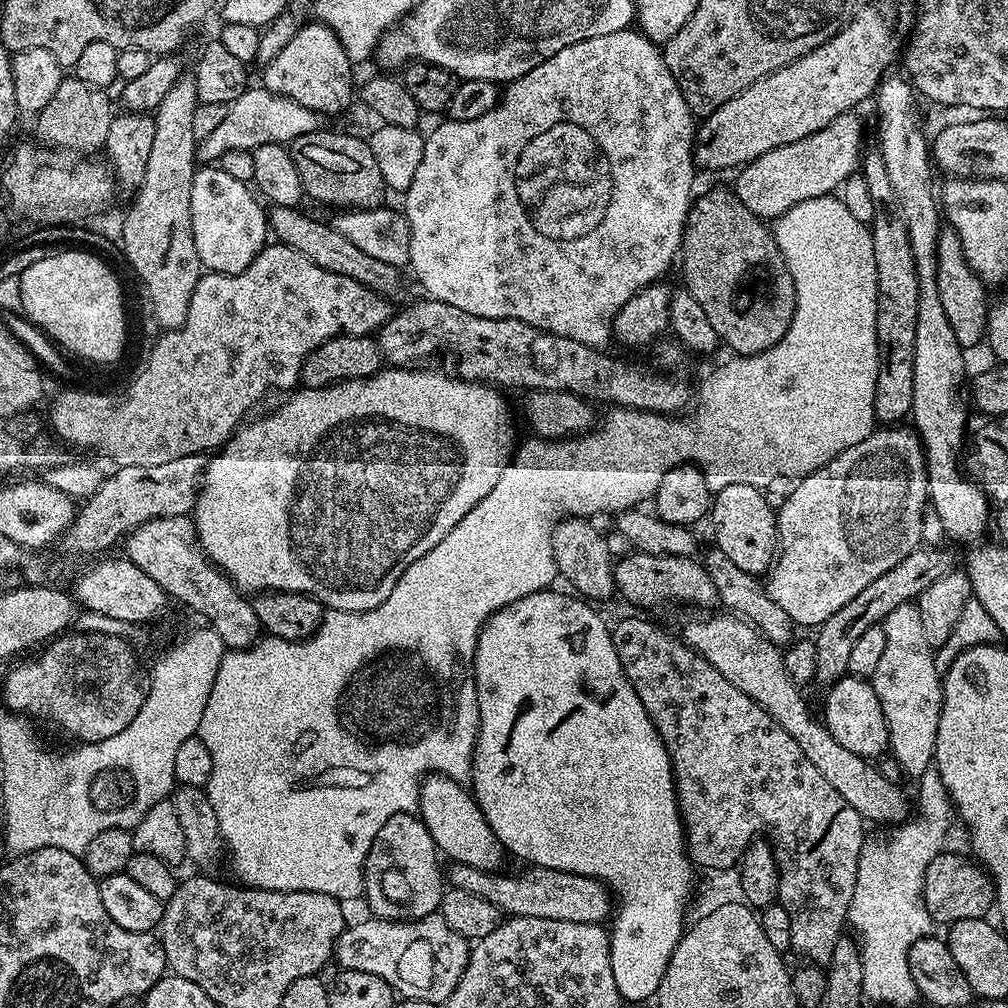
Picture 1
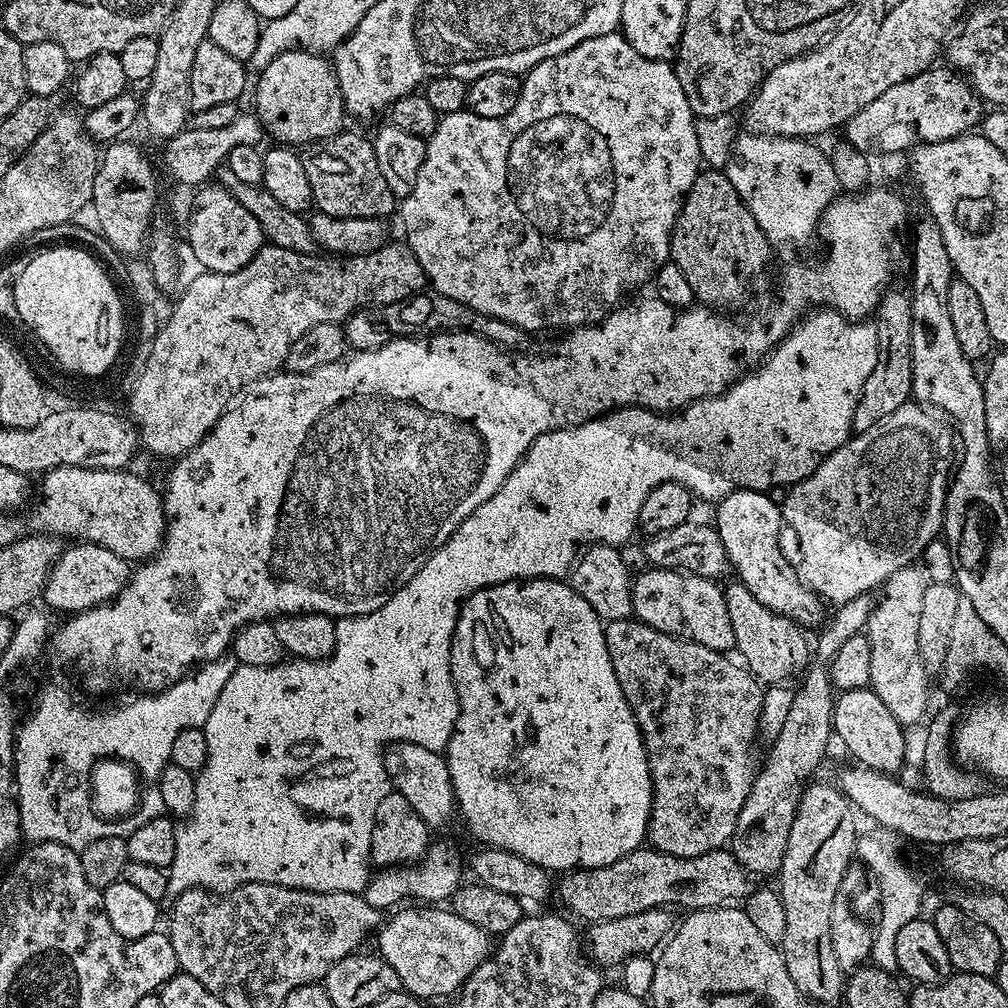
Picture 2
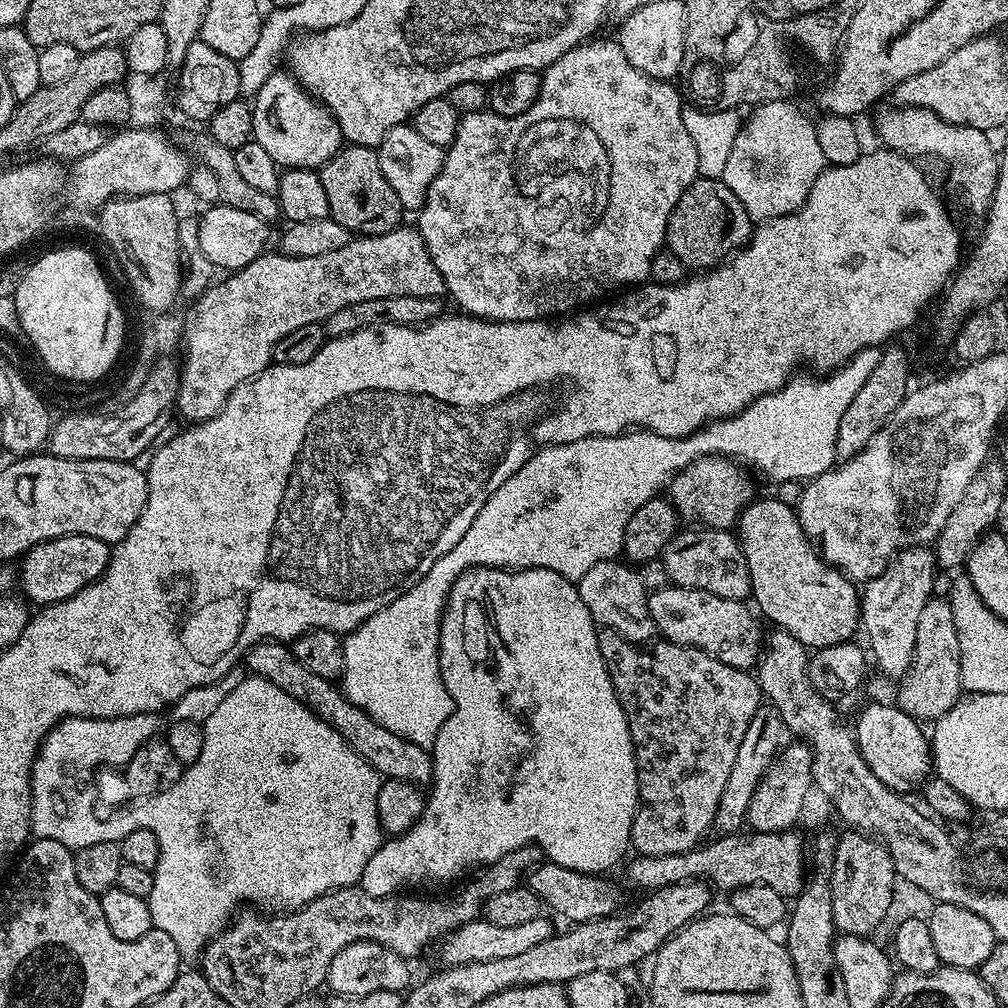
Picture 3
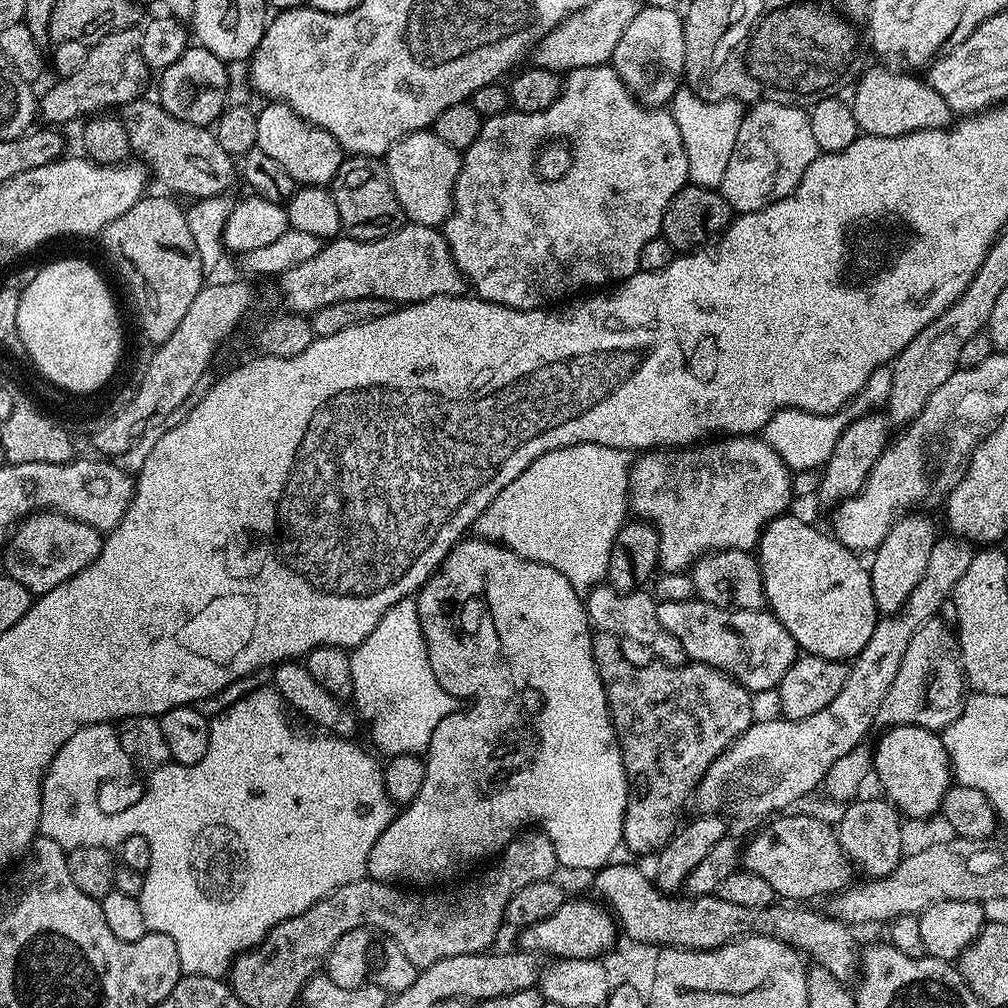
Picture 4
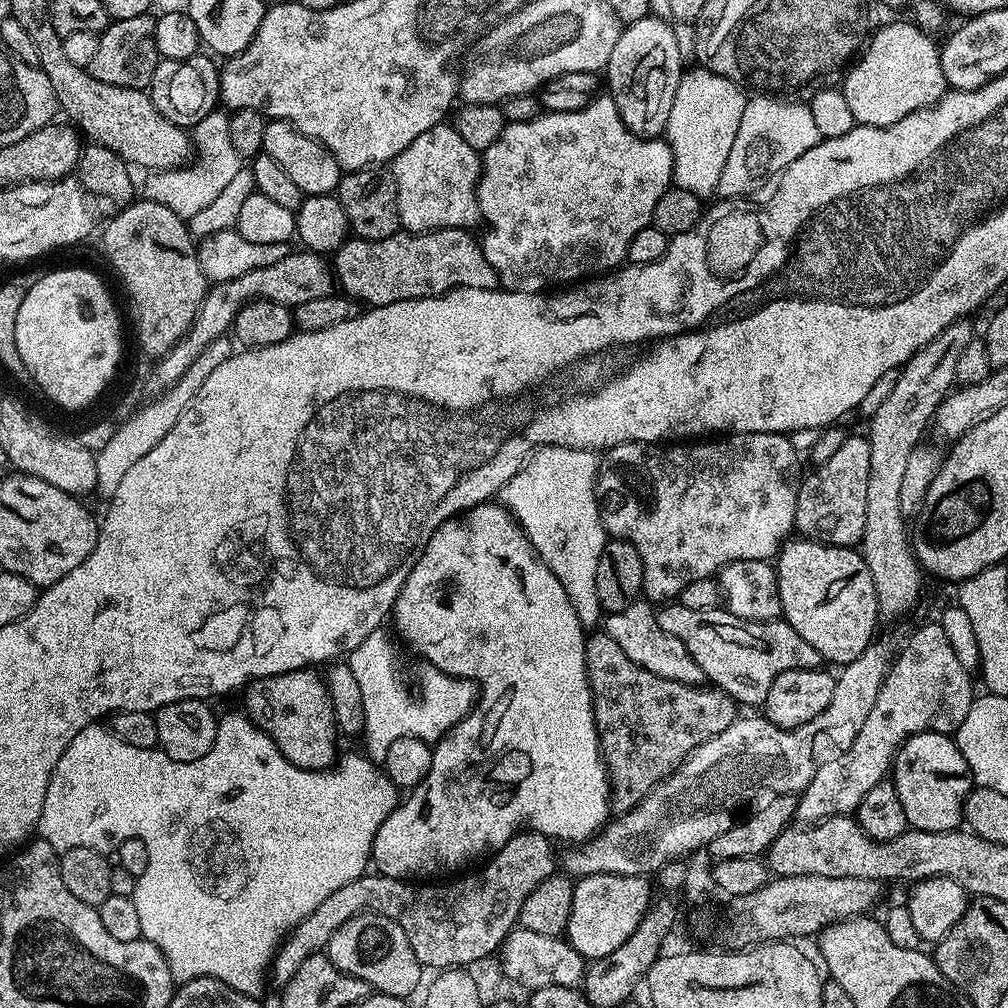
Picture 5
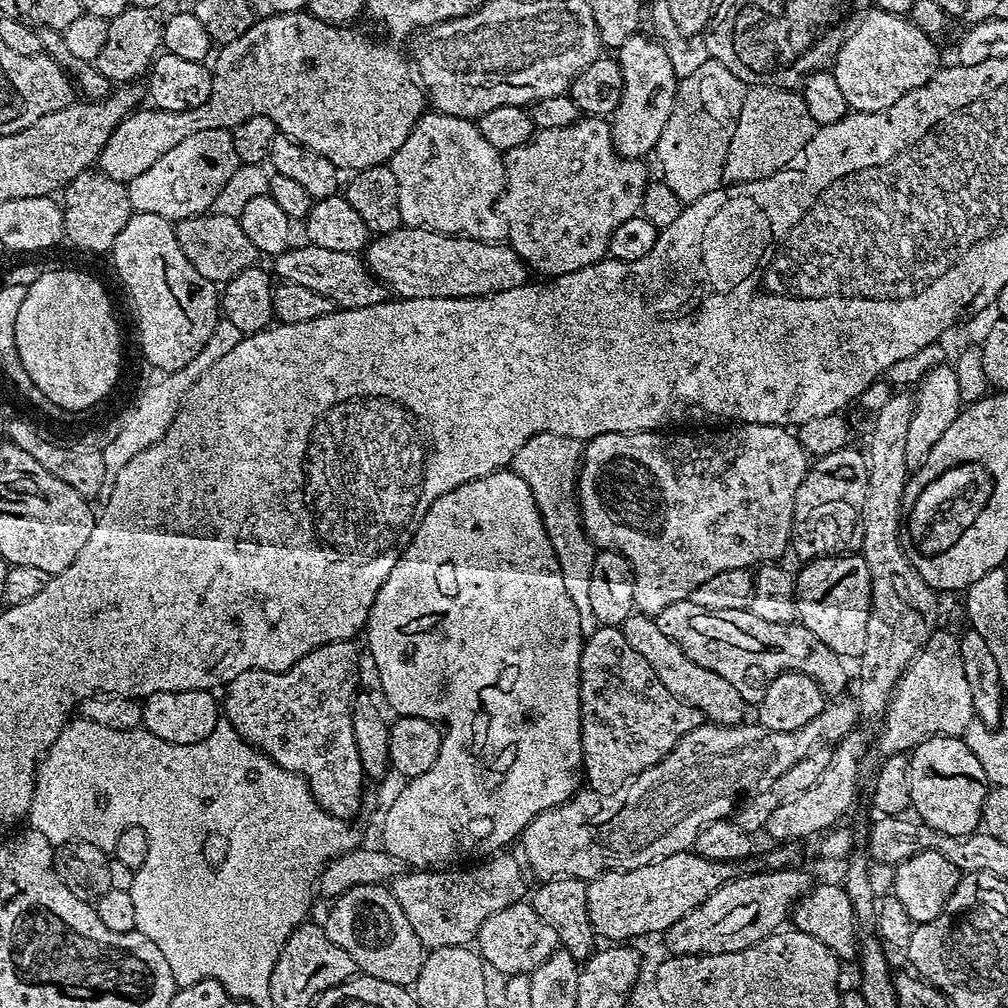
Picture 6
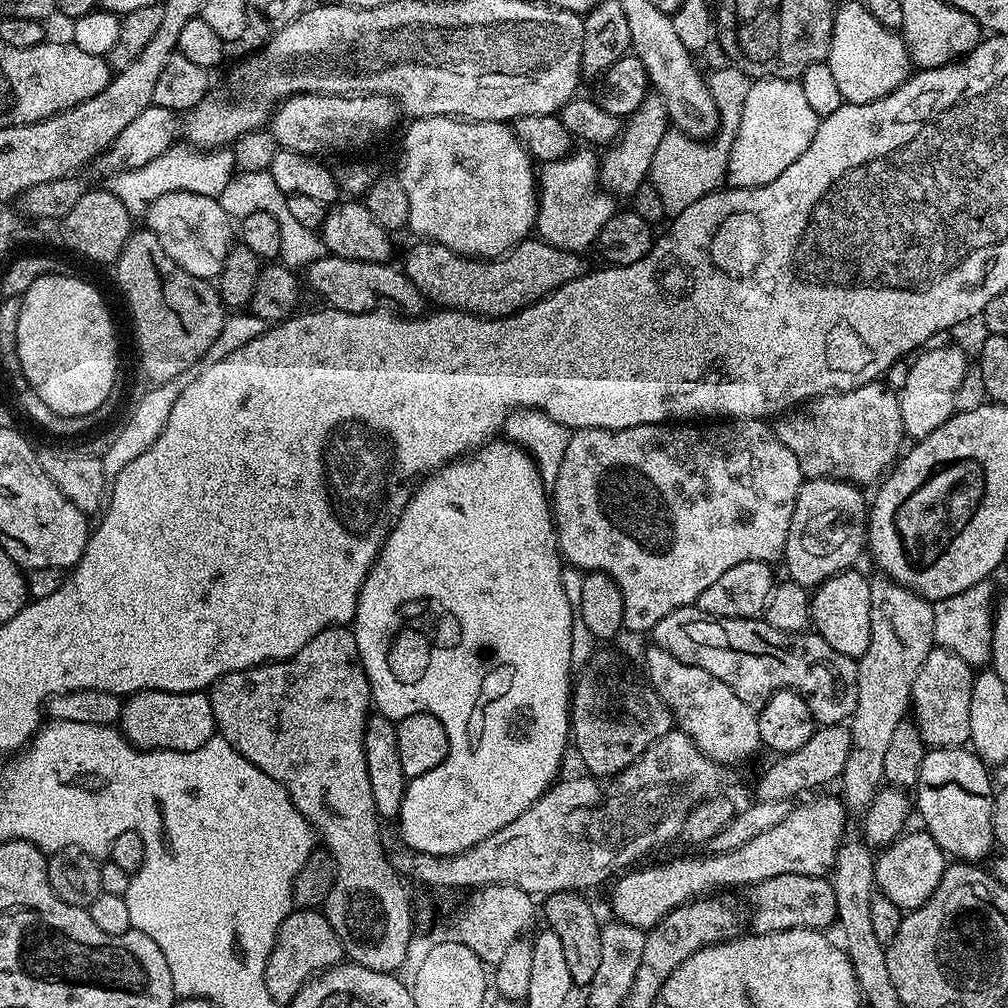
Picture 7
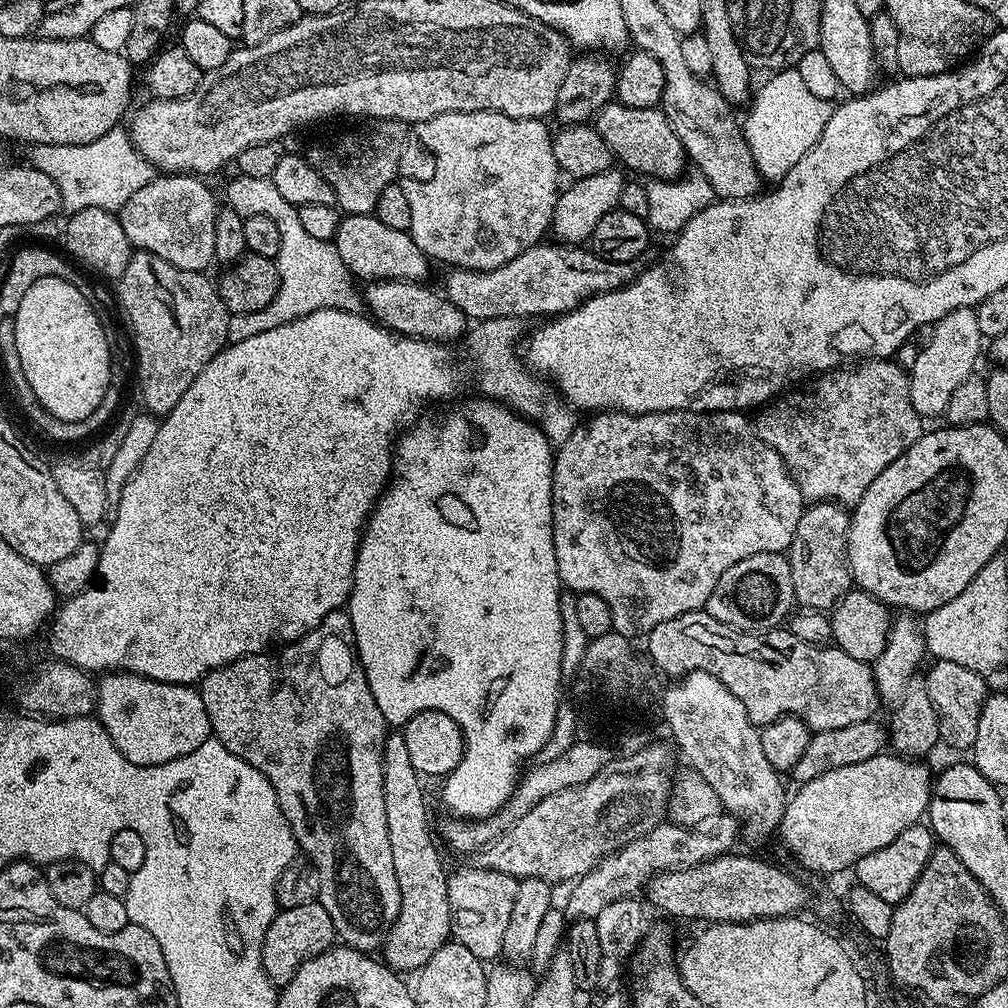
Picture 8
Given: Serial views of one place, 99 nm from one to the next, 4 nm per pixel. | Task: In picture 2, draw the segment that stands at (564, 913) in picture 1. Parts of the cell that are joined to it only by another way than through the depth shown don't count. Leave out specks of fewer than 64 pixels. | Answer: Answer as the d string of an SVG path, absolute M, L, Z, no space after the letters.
M641 846L618 858L618 862L597 868L568 870L561 876L564 877L555 885L555 895L560 895L561 902L573 912L571 915L583 922L626 918L626 914L668 908L672 904L683 910L719 908L725 902L747 900L754 890L753 877L728 850L678 858L674 854L657 852L651 846Z

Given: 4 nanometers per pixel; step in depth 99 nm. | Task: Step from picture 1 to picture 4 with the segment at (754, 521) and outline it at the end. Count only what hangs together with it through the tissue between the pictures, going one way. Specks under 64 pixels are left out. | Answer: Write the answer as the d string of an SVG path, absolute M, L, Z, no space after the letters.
M793 514L774 518L764 527L758 545L758 559L762 586L767 607L794 638L797 649L809 656L821 656L827 660L851 661L870 642L878 619L872 574L867 567L859 564L857 553L844 547L839 540L827 531L819 532L812 524L799 520Z

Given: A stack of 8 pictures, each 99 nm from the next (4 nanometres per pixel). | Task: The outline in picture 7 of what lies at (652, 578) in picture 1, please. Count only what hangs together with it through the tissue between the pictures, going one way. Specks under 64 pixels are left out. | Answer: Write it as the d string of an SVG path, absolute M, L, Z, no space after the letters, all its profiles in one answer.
M689 606L666 614L662 622L652 627L650 639L655 647L674 654L674 658L690 666L698 666L706 670L706 674L714 674L714 678L726 682L726 686L730 686L730 690L734 690L734 694L738 694L742 702L753 706L765 704L775 692L791 688L803 696L804 701L810 706L817 725L820 726L851 721L858 706L857 661L846 654L838 654L838 650L834 650L830 642L826 642L812 630L803 632L774 630L774 626L770 626L763 618L718 620L715 616L705 616L701 608Z

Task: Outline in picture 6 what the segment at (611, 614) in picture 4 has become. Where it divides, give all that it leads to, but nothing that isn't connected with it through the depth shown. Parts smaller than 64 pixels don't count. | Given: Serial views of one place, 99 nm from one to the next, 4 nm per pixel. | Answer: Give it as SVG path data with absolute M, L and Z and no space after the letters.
M633 614L626 618L622 627L626 642L630 642L630 647L641 658L646 658L650 670L658 674L658 682L662 682L662 686L666 686L666 690L670 690L674 698L698 709L705 721L717 726L733 726L745 719L746 705L742 694L738 694L738 690L734 690L734 686L730 686L726 678L718 678L714 670L706 670L706 666L698 666L698 662L690 662L690 658L682 654L678 642L666 638L666 634L658 630L653 617Z

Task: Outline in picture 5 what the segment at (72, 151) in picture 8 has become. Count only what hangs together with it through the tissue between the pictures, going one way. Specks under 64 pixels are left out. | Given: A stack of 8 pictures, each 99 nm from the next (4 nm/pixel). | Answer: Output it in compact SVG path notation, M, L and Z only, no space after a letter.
M217 108L206 118L202 118L201 122L196 123L190 135L197 158L183 168L173 169L170 172L151 173L144 186L145 199L169 207L185 220L198 214L203 207L210 206L210 203L218 198L220 191L223 191L223 187L244 166L243 157L238 155L230 140L229 118L230 114L225 109Z

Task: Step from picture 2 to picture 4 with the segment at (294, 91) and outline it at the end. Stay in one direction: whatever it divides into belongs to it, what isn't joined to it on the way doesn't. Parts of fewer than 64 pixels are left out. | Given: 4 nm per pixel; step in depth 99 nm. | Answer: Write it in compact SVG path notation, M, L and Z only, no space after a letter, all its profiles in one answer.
M268 102L264 109L256 112L258 122L258 138L256 147L261 148L290 178L296 180L300 186L328 186L331 185L334 174L338 174L338 166L346 158L346 153L338 138L330 134L325 128L303 120L290 105L283 102Z

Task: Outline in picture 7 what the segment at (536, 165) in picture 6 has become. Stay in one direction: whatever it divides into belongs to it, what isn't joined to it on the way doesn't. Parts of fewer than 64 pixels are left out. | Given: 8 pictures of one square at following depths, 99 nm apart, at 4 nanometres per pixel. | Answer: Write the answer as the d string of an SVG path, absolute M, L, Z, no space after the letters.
M588 146L581 147L581 149L581 152L569 151L568 155L563 156L561 160L547 161L539 169L536 224L534 227L535 235L550 246L577 254L587 253L587 248L591 244L593 247L599 241L602 226L606 226L606 222L610 222L610 218L618 210L617 201L600 186L597 153L592 153L595 151Z

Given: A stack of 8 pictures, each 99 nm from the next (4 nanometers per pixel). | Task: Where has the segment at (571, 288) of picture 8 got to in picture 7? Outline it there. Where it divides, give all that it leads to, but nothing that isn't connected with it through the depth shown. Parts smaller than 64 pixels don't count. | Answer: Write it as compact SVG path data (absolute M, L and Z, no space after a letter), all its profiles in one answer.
M539 238L521 240L515 248L490 260L460 256L441 244L416 242L404 256L402 271L424 296L444 310L471 312L474 316L495 318L522 310L566 282L583 276L585 257L550 246Z

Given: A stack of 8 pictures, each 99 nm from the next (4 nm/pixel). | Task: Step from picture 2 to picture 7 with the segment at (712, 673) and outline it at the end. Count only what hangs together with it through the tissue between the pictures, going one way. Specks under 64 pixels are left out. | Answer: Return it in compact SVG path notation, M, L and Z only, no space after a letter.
M600 646L596 648L593 656L588 662L586 662L584 668L579 670L578 675L575 677L572 691L570 693L570 740L574 745L574 752L576 748L577 754L580 755L581 762L584 763L583 771L593 778L607 778L610 776L617 776L619 772L629 768L629 766L631 766L632 763L635 762L636 759L639 758L640 755L643 754L650 745L652 745L654 742L658 742L658 738L660 736L664 736L668 732L673 731L674 728L672 711L665 706L665 704L662 702L662 698L656 691L652 689L652 686L648 683L647 679L640 677L639 680L639 678L636 677L635 670L632 669L631 666L619 656L618 653L611 652L611 650L608 648L611 647Z

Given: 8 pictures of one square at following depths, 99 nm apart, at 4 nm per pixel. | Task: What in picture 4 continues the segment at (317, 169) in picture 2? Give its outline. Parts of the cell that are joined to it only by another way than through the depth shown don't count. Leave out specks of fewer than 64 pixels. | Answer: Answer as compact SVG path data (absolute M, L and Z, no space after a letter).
M349 155L342 162L342 166L338 166L338 174L334 174L330 191L334 206L338 206L343 235L349 240L386 238L406 223L404 211L390 182L388 165L383 159Z

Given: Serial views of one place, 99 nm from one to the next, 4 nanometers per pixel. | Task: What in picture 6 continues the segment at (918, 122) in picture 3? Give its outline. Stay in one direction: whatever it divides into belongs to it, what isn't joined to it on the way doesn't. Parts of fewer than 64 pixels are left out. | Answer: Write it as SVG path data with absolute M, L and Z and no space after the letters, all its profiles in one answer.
M875 6L869 8L837 50L836 61L830 64L842 95L854 112L881 112L894 106L898 98L925 84L942 64L936 53L937 41L912 23L908 16L890 14Z

